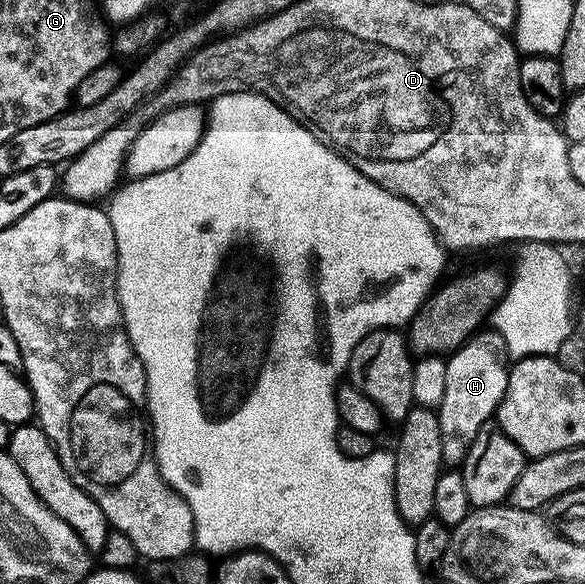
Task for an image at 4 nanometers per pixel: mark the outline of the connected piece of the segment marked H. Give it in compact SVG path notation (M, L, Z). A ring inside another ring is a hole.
M489 333L467 342L446 363L448 389L444 404L436 411L436 429L440 436L444 436L444 448L466 448L473 455L483 437L482 429L495 421L500 404L508 392L510 370L502 363L504 343L497 333Z

